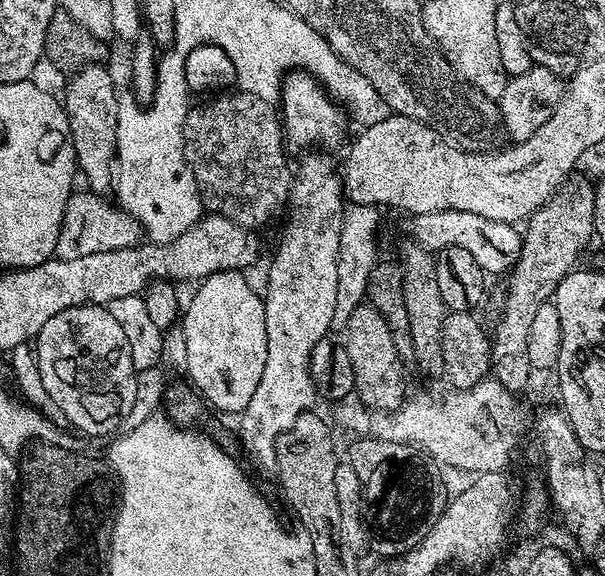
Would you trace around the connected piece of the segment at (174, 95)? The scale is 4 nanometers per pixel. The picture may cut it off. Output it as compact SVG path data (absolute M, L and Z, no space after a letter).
M164 65L156 68L156 91L147 105L141 105L131 94L121 94L118 109L118 129L116 130L116 162L114 164L115 202L140 223L143 234L149 235L152 243L172 243L186 229L190 229L202 217L202 204L194 173L184 156L184 122L190 106L190 90L187 80Z

